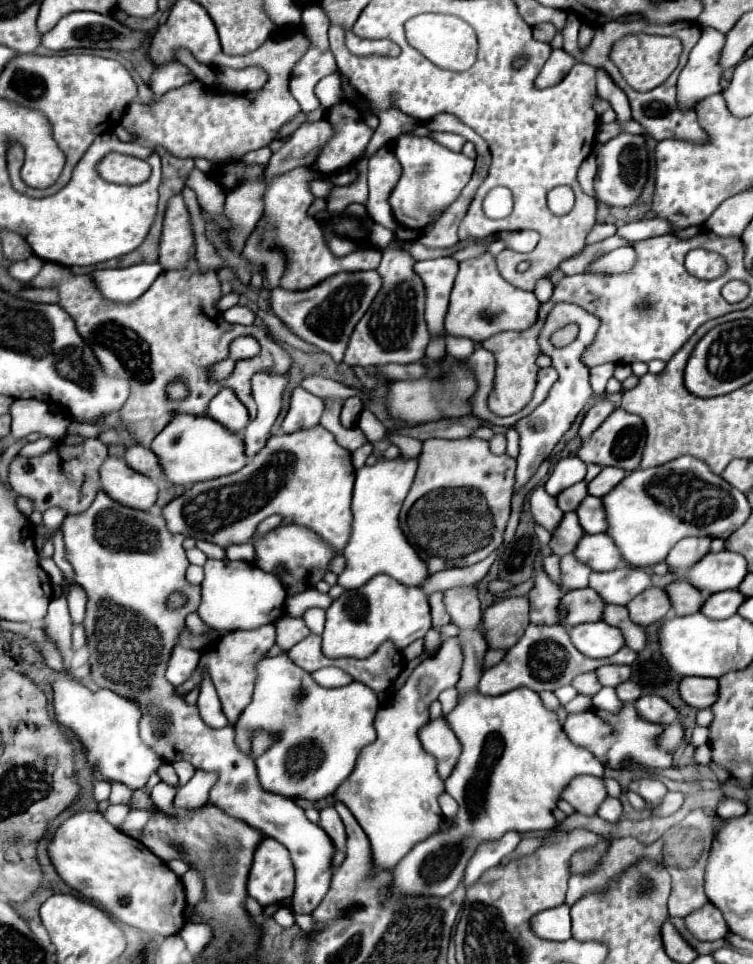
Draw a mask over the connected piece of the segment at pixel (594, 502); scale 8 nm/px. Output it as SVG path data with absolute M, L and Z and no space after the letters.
M588 496L576 510L582 528L586 528L586 534L598 534L598 532L606 532L608 530L608 522L606 522L606 510L602 504L602 498L596 496Z

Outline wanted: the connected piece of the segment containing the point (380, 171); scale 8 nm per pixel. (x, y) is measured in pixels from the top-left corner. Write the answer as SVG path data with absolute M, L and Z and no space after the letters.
M380 148L370 160L368 160L368 202L366 210L372 221L392 230L394 222L390 212L390 192L394 184L398 182L402 168L398 160L394 160L394 154L388 148Z

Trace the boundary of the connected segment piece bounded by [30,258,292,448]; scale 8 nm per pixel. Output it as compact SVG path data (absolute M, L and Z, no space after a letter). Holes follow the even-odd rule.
M192 258L184 270L170 270L170 272L162 272L152 286L134 302L130 304L120 304L120 302L110 302L106 300L94 280L86 274L86 276L74 276L70 274L70 270L66 266L58 266L54 262L46 262L42 272L30 282L32 288L58 288L60 292L60 306L72 316L72 320L76 322L76 330L78 334L82 334L82 338L86 340L88 346L92 346L98 362L102 364L102 368L106 368L106 372L110 372L112 376L122 376L126 380L130 380L132 388L130 388L130 396L126 400L126 404L120 410L120 418L128 424L128 430L134 434L134 438L142 444L142 446L150 446L152 440L156 438L156 434L170 422L170 416L174 412L186 412L186 414L206 414L208 402L218 394L218 390L224 388L232 388L236 392L236 396L240 398L240 402L248 408L250 420L254 420L256 416L256 408L254 408L254 398L250 396L250 376L262 368L270 368L270 372L286 372L292 364L290 354L260 326L252 324L252 326L242 326L242 324L226 324L222 320L220 310L216 308L216 300L222 296L220 292L220 282L216 278L216 272L200 272L196 260ZM238 336L258 336L258 342L262 346L260 356L250 358L250 360L240 360L236 362L234 372L226 378L226 380L210 380L208 378L208 370L216 364L228 358L228 346L234 338ZM180 378L188 384L188 398L184 398L182 402L172 402L164 396L164 388L168 386L170 380Z

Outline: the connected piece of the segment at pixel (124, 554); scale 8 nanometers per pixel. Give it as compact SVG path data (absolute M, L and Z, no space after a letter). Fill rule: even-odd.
M102 488L98 490L98 496L94 498L92 506L90 506L88 510L84 510L82 514L66 516L64 522L62 522L62 526L60 526L60 530L62 530L64 542L66 542L66 558L68 558L68 562L72 564L72 568L74 568L74 572L76 572L76 582L88 592L88 606L86 606L84 628L86 628L88 650L90 650L90 662L92 662L92 680L94 680L96 684L104 686L104 688L110 688L110 690L114 690L114 692L122 692L122 696L134 696L134 700L142 702L142 712L144 712L144 716L142 716L142 720L140 720L140 736L142 736L142 740L144 740L146 744L150 744L150 748L154 748L154 752L158 752L166 762L188 760L194 768L200 768L200 766L202 766L202 770L210 770L210 768L212 768L212 770L218 770L220 778L218 778L218 784L216 784L216 786L212 788L212 792L210 792L210 802L212 802L214 806L218 806L220 810L224 810L226 814L230 814L230 816L234 816L234 818L246 822L248 826L256 828L256 830L262 832L264 836L270 836L270 838L278 840L280 844L284 844L284 846L288 848L288 852L290 852L290 856L292 856L294 870L296 870L296 888L294 888L294 896L292 896L292 908L294 908L296 914L310 914L310 912L320 904L322 896L324 896L324 894L328 892L328 888L330 888L330 876L332 876L332 872L330 872L330 862L332 862L332 856L334 856L332 840L328 838L328 834L326 834L318 824L312 824L312 822L304 816L304 810L302 810L294 800L290 800L290 798L286 798L286 796L278 796L278 794L266 792L266 790L260 786L260 782L258 782L258 772L256 772L256 764L254 764L254 758L258 758L258 752L252 748L252 754L242 754L242 750L236 746L234 728L231 725L222 728L222 730L212 730L210 726L206 726L206 724L202 722L202 718L200 718L200 714L198 714L198 708L196 708L196 706L188 706L188 704L184 702L184 698L180 698L180 696L174 694L174 686L172 686L172 684L166 684L164 670L166 670L166 664L168 664L168 660L170 660L170 652L172 652L174 644L178 642L178 634L184 630L184 618L186 618L190 612L194 612L194 610L198 608L198 604L200 604L200 588L198 588L198 586L190 586L190 584L184 580L186 568L190 566L190 562L188 562L188 558L186 558L186 552L184 552L184 548L182 548L184 536L182 536L182 534L172 534L172 532L168 532L168 528L166 528L162 516L154 516L154 514L150 514L150 512L132 510L132 508L128 508L128 506L122 506L120 502L112 500ZM174 592L180 592L180 594L186 598L186 604L184 604L182 608L176 608L176 610L168 608L168 604L166 604L166 602L168 602L168 596L174 594Z

